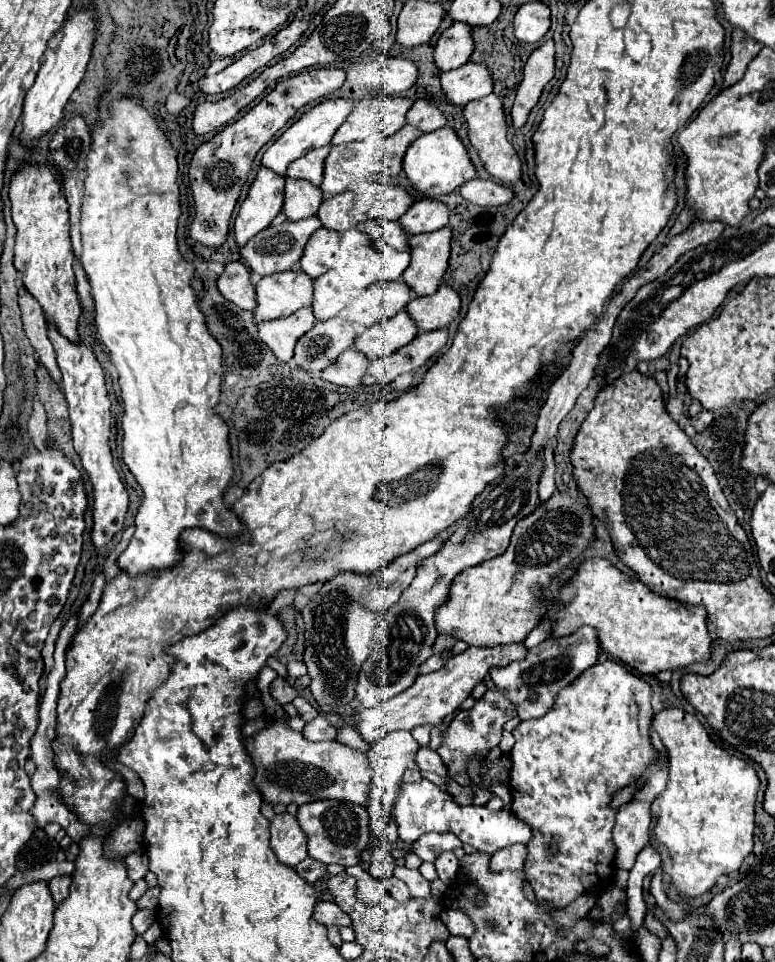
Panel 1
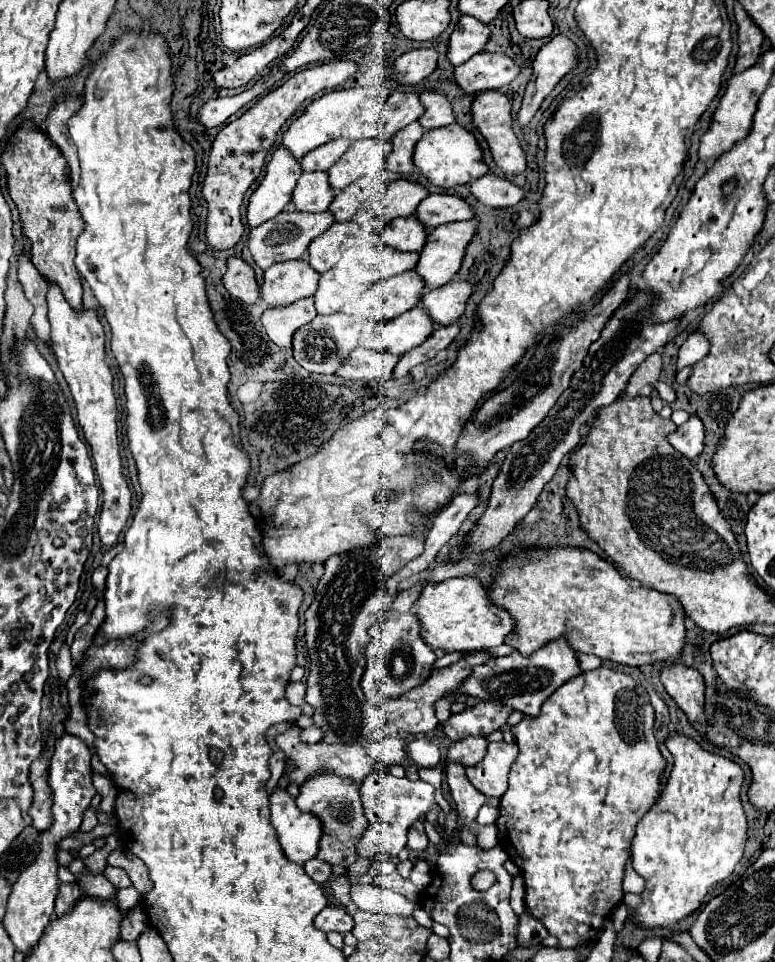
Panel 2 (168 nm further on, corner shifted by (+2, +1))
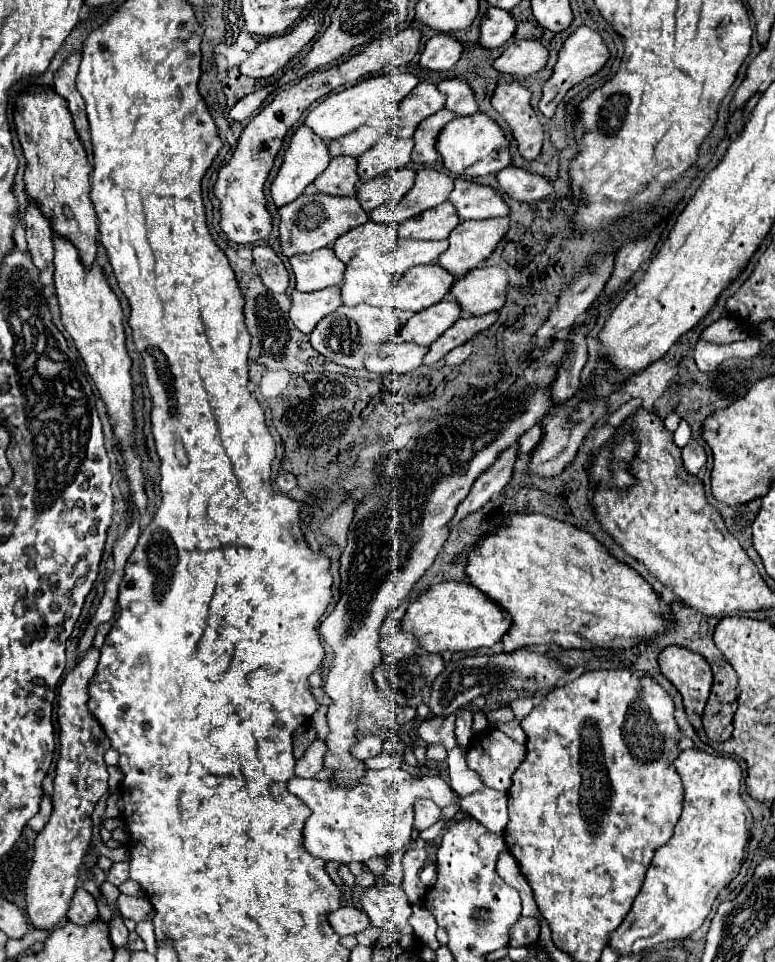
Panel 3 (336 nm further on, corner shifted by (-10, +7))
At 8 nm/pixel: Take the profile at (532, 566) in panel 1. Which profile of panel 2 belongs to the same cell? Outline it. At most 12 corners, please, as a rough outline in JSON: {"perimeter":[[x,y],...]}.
{"perimeter":[[475,578],[427,584],[413,614],[431,650],[503,644],[513,618]]}

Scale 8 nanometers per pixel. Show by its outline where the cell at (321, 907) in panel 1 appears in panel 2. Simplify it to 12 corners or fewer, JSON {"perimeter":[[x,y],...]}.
{"perimeter":[[339,906],[315,918],[323,932],[351,932],[353,918]]}

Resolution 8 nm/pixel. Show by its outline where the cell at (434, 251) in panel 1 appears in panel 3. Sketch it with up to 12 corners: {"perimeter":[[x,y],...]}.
{"perimeter":[[507,216],[459,222],[439,266],[465,276],[493,252]]}

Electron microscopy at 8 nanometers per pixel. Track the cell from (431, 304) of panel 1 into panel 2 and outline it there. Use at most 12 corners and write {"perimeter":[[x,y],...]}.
{"perimeter":[[451,280],[421,304],[435,324],[461,318],[473,284]]}

